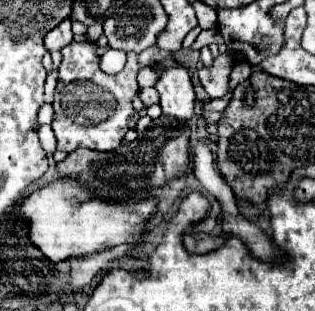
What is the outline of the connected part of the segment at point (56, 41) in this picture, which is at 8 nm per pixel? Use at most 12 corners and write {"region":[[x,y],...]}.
{"region":[[71,19],[45,35],[47,51],[61,51],[73,41]]}

